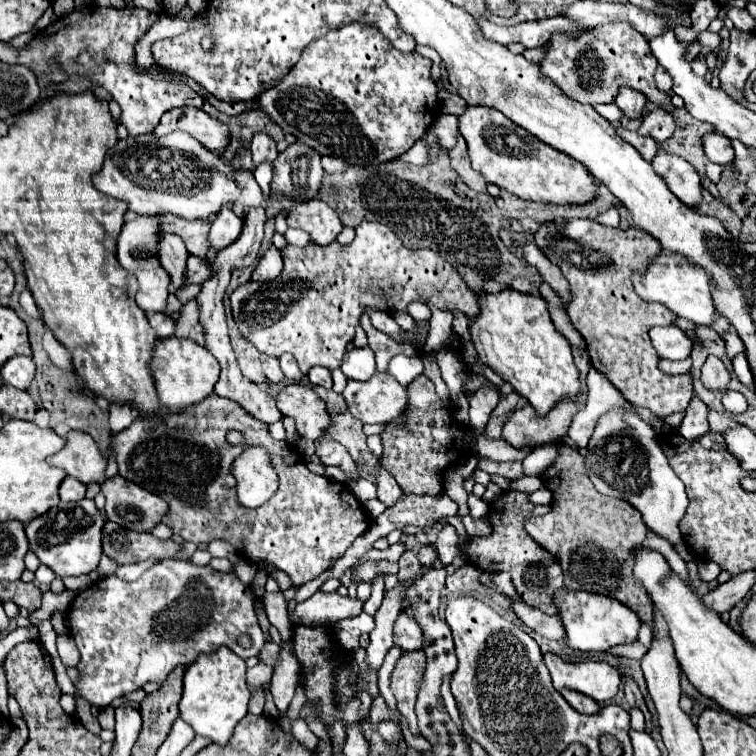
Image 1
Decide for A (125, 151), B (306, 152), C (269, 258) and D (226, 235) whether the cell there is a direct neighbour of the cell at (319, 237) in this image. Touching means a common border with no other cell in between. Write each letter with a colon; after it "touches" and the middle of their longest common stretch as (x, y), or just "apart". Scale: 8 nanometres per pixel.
A: touches (291, 210)
B: touches (306, 201)
C: apart
D: apart

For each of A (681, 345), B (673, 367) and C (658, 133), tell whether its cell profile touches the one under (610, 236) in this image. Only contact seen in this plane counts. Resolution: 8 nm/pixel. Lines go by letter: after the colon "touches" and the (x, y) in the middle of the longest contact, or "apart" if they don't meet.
A: touches (651, 340)
B: touches (669, 374)
C: apart

